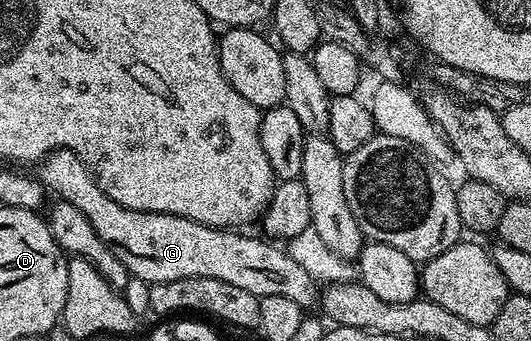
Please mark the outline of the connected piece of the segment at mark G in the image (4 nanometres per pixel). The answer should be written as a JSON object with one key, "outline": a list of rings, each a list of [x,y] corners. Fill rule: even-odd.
{"outline":[[[54,148],[49,155],[38,161],[37,179],[43,183],[52,197],[69,202],[81,210],[81,214],[89,220],[89,226],[97,230],[99,237],[107,243],[107,247],[121,258],[128,273],[134,279],[142,280],[144,285],[150,286],[161,282],[177,282],[181,278],[217,278],[217,282],[229,282],[229,286],[238,286],[241,290],[249,290],[254,296],[268,296],[281,294],[285,298],[293,298],[305,310],[310,309],[317,300],[317,281],[307,273],[304,267],[290,258],[289,254],[278,243],[270,239],[258,240],[255,236],[242,236],[242,231],[228,230],[226,228],[210,228],[207,224],[198,224],[189,218],[175,216],[171,212],[146,212],[133,210],[113,202],[105,190],[95,181],[95,177],[81,162],[77,154],[68,148]]]}

